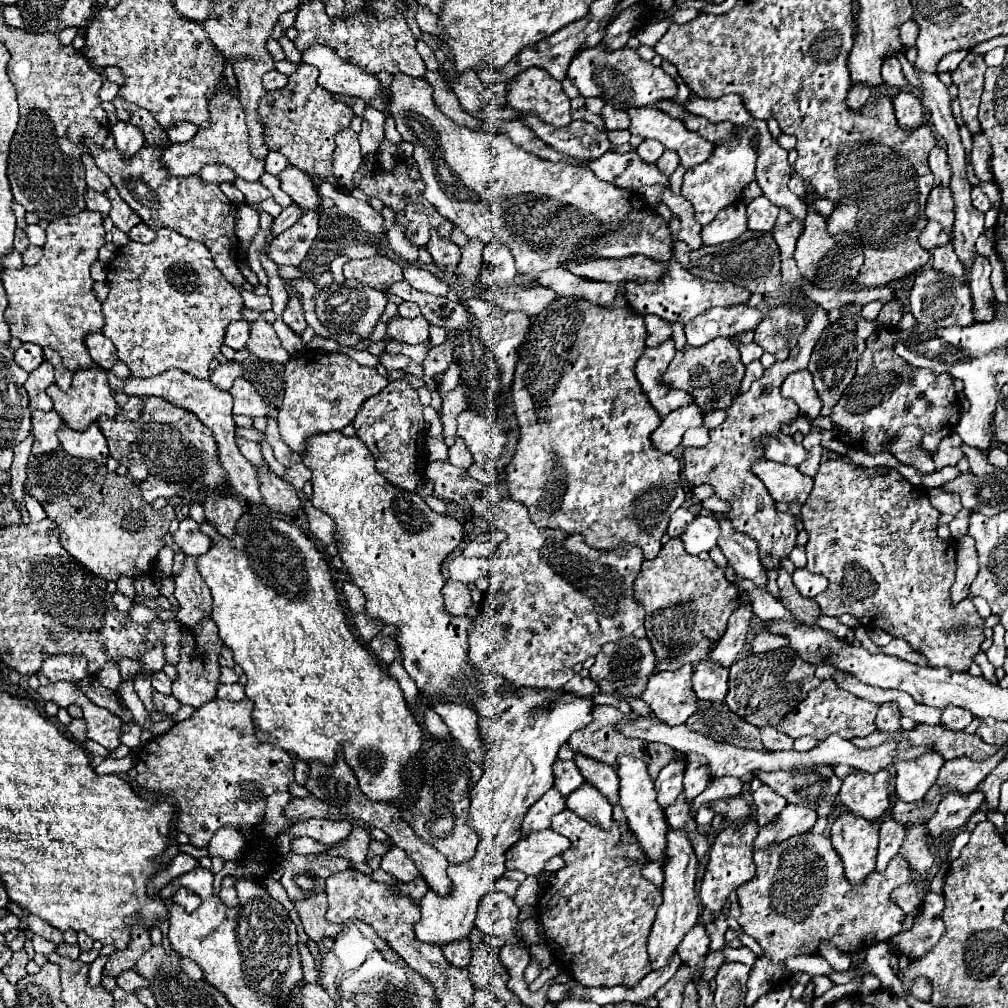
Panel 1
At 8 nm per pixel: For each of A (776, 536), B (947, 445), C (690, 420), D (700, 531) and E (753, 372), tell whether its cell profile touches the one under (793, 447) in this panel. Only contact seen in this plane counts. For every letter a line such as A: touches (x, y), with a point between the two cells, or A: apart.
A: touches (763, 438)
B: apart
C: apart
D: apart
E: apart

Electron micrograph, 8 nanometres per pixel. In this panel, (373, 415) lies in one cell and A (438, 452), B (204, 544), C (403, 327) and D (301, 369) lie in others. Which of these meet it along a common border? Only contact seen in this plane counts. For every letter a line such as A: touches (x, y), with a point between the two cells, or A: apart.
A: touches (425, 448)
B: apart
C: apart
D: touches (366, 400)

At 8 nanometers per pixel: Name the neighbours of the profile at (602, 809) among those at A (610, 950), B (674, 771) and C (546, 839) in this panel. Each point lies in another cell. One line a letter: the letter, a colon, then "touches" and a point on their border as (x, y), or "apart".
A: touches (590, 822)
B: apart
C: apart

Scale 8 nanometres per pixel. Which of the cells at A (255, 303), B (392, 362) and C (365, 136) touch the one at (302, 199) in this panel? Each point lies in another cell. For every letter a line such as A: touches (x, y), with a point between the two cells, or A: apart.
A: apart
B: apart
C: apart

